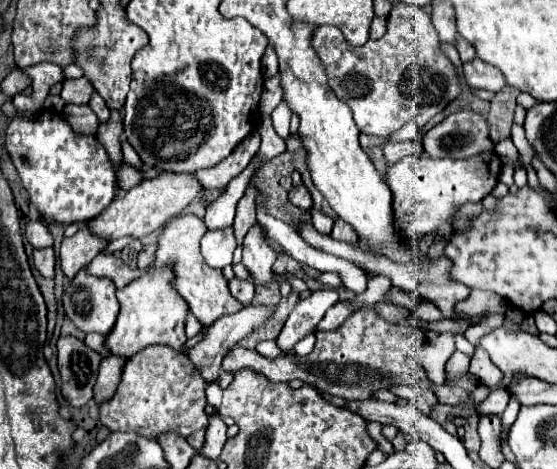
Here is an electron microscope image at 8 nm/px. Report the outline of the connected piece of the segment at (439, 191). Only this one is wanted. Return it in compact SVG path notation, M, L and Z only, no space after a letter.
M483 151L479 155L473 155L469 159L461 159L461 161L453 161L453 159L429 159L425 155L409 155L403 157L399 163L391 165L385 179L393 191L393 209L395 209L395 217L397 217L397 227L401 229L403 237L407 237L409 241L417 241L421 239L425 233L435 231L441 223L451 221L453 213L465 205L465 203L479 203L485 195L489 195L497 181L499 181L499 173L501 173L501 159L497 157L495 151Z

